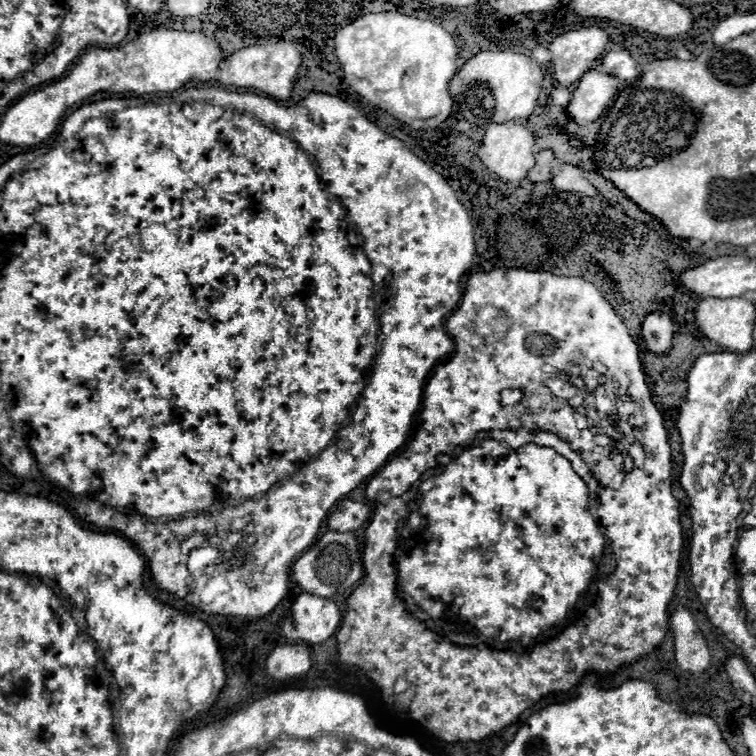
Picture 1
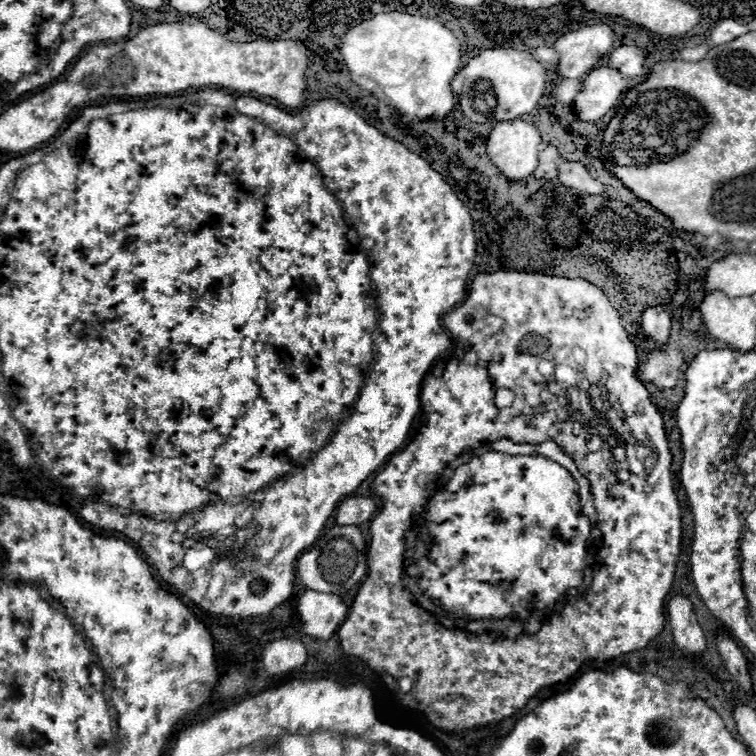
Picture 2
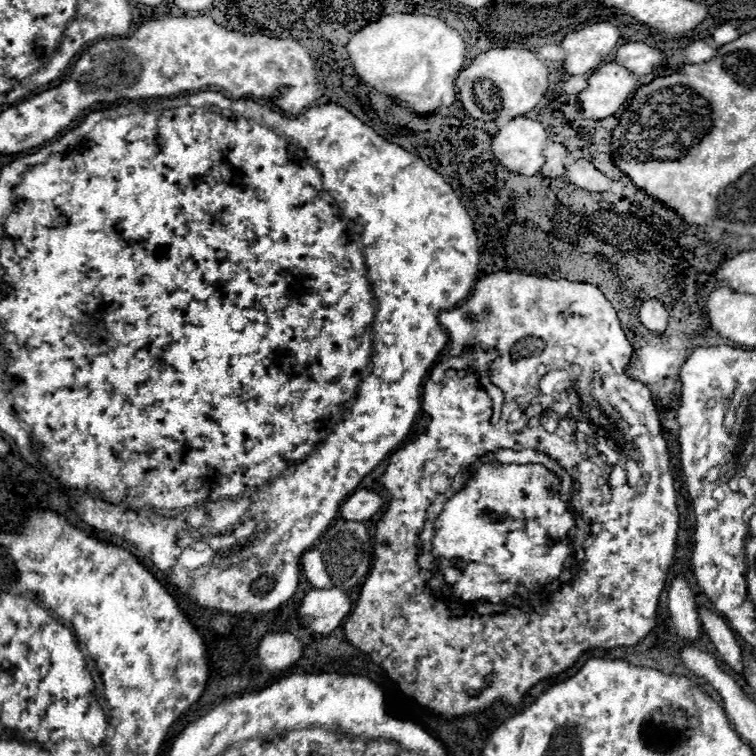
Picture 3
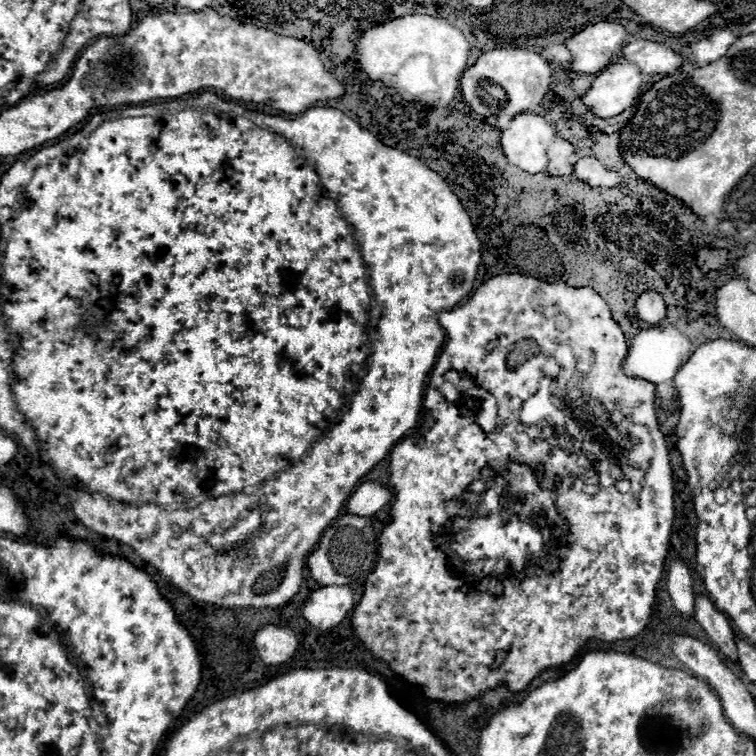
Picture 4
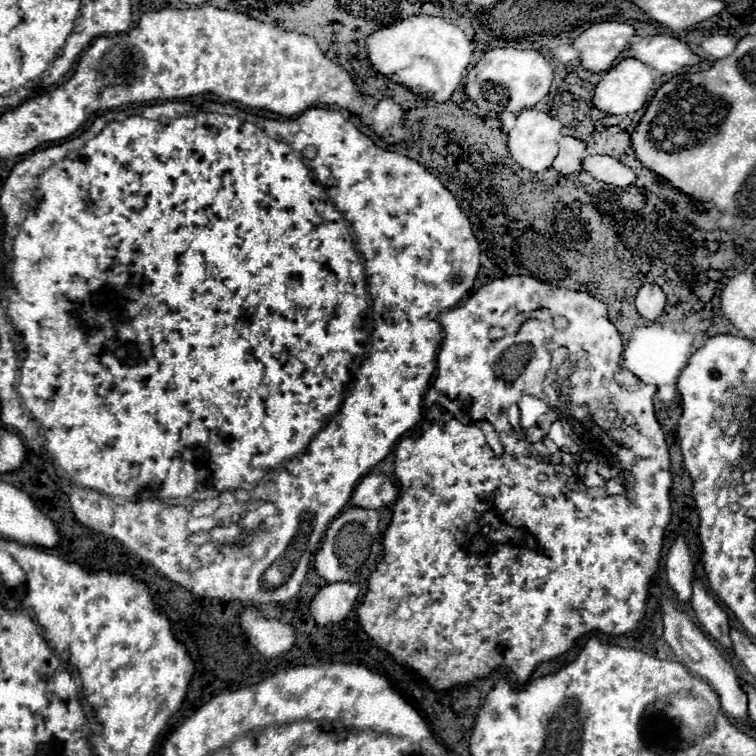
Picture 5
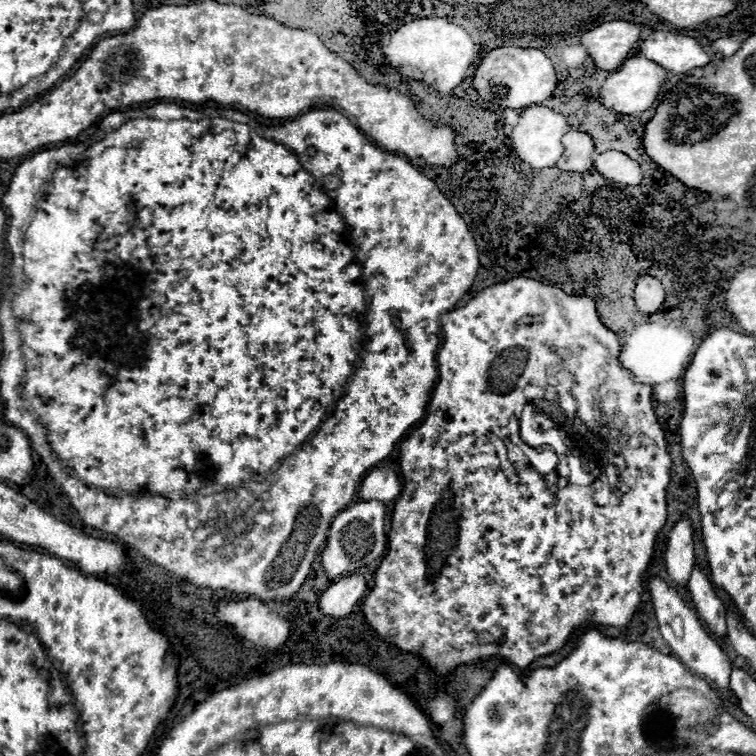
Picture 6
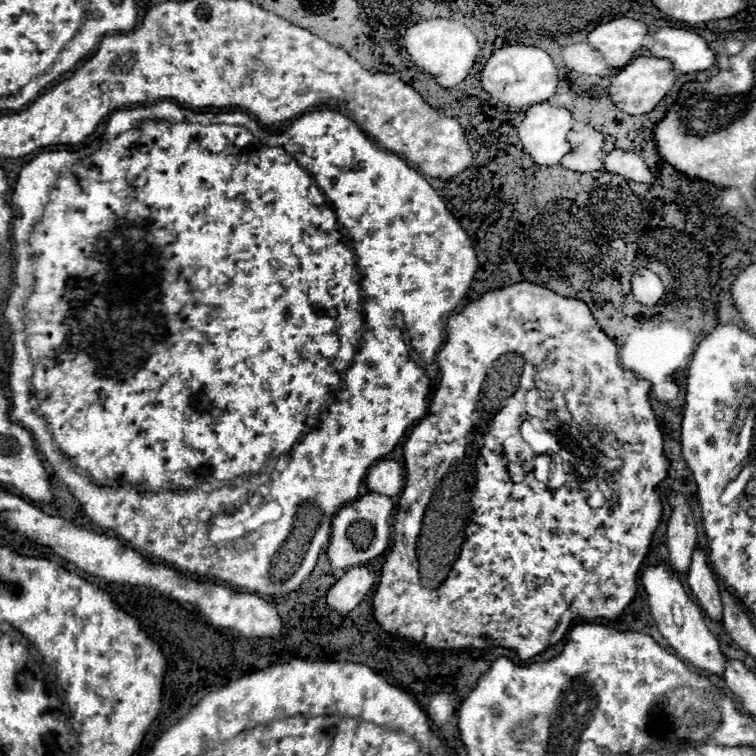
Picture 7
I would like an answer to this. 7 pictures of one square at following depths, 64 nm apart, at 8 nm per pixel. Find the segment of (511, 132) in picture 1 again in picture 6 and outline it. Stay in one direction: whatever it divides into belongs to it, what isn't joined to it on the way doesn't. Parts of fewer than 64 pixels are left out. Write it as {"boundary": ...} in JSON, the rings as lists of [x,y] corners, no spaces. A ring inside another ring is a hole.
{"boundary":[[[530,106],[522,112],[520,122],[514,126],[512,130],[512,148],[514,154],[530,164],[534,170],[542,170],[542,168],[550,168],[556,164],[556,160],[562,156],[564,146],[562,146],[562,136],[568,132],[568,124],[564,120],[562,114],[552,112],[550,108],[544,106]]]}

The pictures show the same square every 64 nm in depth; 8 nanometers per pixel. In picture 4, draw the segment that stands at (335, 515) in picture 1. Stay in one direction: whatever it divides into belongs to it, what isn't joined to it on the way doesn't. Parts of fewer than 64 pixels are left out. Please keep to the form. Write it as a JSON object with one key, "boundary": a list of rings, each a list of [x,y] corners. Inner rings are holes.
{"boundary":[[[364,482],[356,488],[356,492],[348,498],[344,512],[356,514],[356,516],[372,516],[376,514],[384,504],[388,504],[392,498],[392,492],[378,482]]]}

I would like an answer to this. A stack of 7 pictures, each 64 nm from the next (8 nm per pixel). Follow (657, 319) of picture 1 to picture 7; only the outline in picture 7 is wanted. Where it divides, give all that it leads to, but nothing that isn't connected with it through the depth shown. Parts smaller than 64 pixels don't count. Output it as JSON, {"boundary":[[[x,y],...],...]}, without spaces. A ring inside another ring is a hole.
{"boundary":[[[640,268],[632,278],[632,294],[638,304],[654,306],[664,296],[664,284],[652,270]]]}

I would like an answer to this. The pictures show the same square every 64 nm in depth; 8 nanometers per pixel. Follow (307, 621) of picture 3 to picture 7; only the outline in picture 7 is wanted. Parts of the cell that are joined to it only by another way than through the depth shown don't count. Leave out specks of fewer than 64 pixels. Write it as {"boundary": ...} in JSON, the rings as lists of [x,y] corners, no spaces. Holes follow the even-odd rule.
{"boundary":[[[354,568],[346,572],[326,594],[326,606],[346,614],[356,608],[364,600],[364,596],[372,590],[376,576],[366,568]]]}

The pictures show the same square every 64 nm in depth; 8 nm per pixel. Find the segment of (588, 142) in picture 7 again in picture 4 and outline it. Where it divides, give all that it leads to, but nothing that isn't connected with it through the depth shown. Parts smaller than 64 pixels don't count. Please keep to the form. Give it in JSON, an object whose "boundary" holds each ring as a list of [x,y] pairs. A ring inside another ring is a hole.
{"boundary":[[[554,140],[552,146],[548,146],[548,166],[546,172],[552,176],[570,176],[572,174],[572,164],[570,158],[574,156],[574,146],[566,140]]]}

